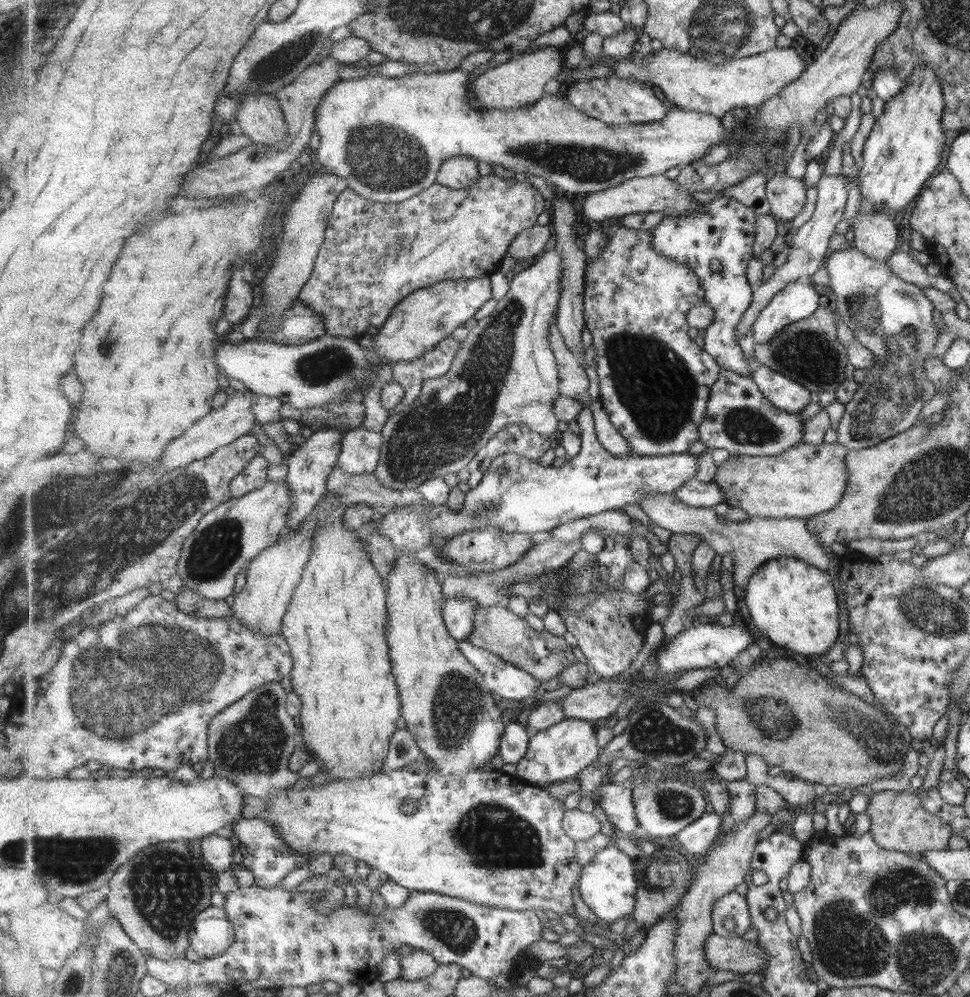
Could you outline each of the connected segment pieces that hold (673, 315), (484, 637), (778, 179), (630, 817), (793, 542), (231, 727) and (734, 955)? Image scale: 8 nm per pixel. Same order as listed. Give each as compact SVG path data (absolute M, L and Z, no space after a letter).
M618 224L605 228L605 231L608 243L602 254L587 265L585 271L586 289L584 292L585 323L592 335L592 346L596 353L594 359L596 360L596 372L599 378L599 398L604 402L604 410L609 413L613 426L625 437L635 454L665 456L685 453L695 440L700 440L700 424L709 415L708 400L712 391L711 387L719 380L723 369L723 366L718 363L718 360L715 360L714 356L711 356L704 347L697 346L689 336L689 328L692 326L687 322L687 313L690 312L691 308L698 307L706 302L706 290L703 288L702 280L692 268L656 251L652 243L654 242L654 228L636 230Z
M479 607L475 613L474 623L474 631L468 636L468 640L531 673L537 680L553 680L578 662L565 638L549 632L546 628L542 631L533 630L524 617L507 607Z
M785 173L773 175L767 184L767 196L772 214L780 221L797 218L807 202L807 185L804 180L791 178Z
M604 782L592 793L593 800L599 801L600 807L607 814L607 819L617 829L632 835L637 828L641 827L636 815L632 785Z
M647 493L638 506L655 525L671 531L672 534L699 535L701 542L709 544L717 556L730 554L734 565L733 587L746 588L753 574L771 559L787 556L794 557L803 563L815 566L821 572L832 569L831 562L817 546L813 533L807 527L805 518L749 517L743 522L725 520L717 516L713 507L689 506L678 496L661 493Z
M268 682L225 708L210 722L208 733L209 760L217 766L215 774L232 780L245 794L270 799L300 779L298 772L293 772L289 764L298 746L304 746L304 737L300 723L288 712L288 694L279 682Z
M713 933L706 940L706 959L714 970L731 970L734 973L747 974L760 972L768 963L768 954L758 941L751 942L742 937L724 937Z

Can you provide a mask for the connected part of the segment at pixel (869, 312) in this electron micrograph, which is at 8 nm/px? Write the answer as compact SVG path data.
M846 248L831 251L824 267L828 274L828 286L835 294L835 313L839 320L849 328L860 345L879 356L879 360L875 360L874 356L872 366L865 371L856 368L852 372L852 379L859 387L850 402L844 404L844 411L835 431L839 444L848 450L856 451L895 436L918 422L917 414L924 403L920 399L921 384L927 379L923 363L933 358L930 355L931 350L940 331L933 329L937 328L932 321L931 310L934 306L927 300L920 287L897 278L882 260L866 257L857 249Z

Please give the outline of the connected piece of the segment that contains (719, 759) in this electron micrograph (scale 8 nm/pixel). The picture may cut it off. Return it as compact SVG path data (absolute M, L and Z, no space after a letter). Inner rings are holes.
M726 747L723 754L716 754L715 758L713 758L710 751L703 749L697 754L697 757L700 759L710 758L714 760L716 768L718 768L714 777L724 783L743 779L747 775L746 756L738 750L732 750L731 748Z

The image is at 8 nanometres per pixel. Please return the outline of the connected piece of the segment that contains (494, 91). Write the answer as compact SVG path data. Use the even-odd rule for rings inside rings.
M544 46L542 48L537 48L530 54L520 54L519 56L514 56L509 59L504 64L487 70L485 74L481 74L470 88L468 86L468 92L470 94L471 90L473 95L481 101L483 109L489 111L491 109L497 109L499 111L511 111L511 109L521 109L529 105L537 103L537 101L543 99L543 88L545 84L550 80L554 80L559 76L563 66L565 66L565 49L555 46Z

